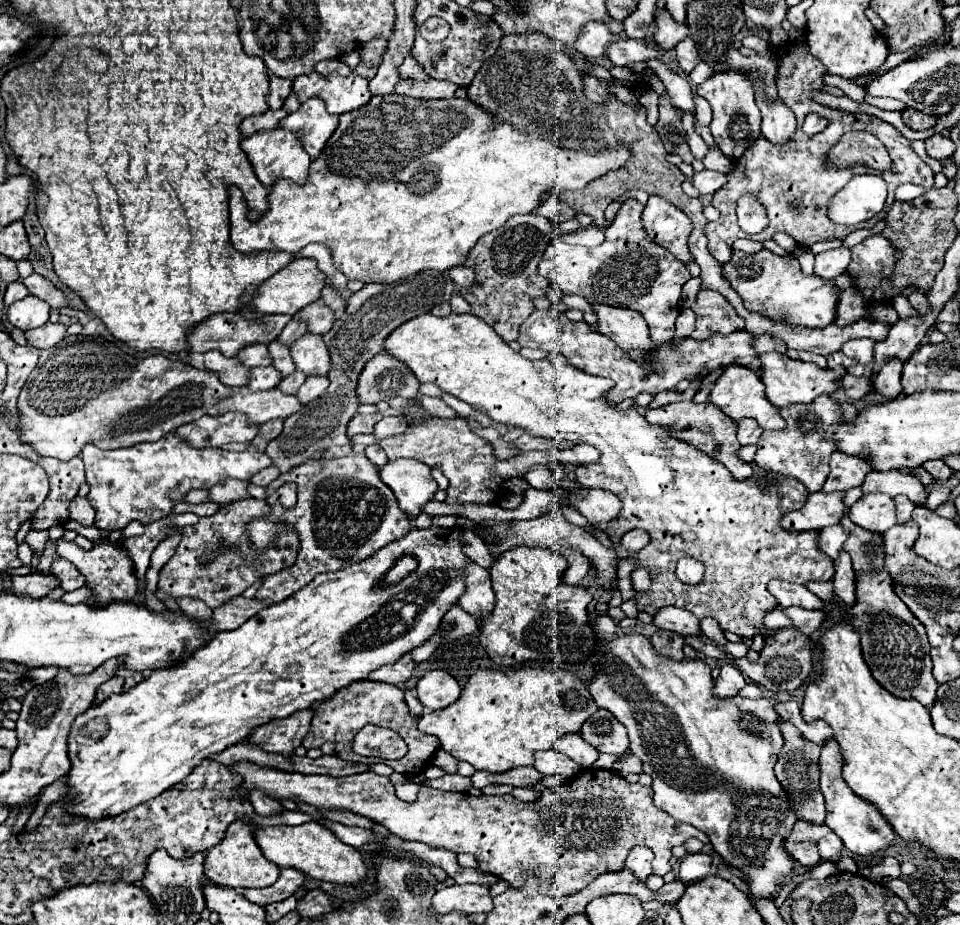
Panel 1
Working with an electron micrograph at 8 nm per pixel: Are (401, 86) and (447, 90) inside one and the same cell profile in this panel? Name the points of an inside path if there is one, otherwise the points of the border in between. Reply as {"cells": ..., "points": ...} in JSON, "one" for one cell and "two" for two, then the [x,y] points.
{"cells":"one","points":[[415,90]]}

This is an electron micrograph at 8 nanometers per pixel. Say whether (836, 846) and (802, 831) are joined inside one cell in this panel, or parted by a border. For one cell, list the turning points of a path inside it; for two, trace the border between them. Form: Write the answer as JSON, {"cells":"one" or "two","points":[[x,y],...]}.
{"cells":"two","points":[[821,861],[821,857],[818,855],[817,842],[822,837],[825,837],[827,835],[827,832],[830,831]]}

